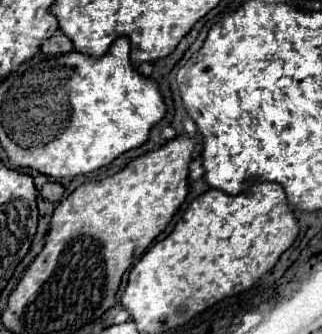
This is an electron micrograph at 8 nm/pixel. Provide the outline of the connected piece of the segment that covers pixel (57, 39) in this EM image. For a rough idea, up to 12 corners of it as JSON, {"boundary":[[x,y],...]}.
{"boundary":[[59,30],[45,44],[43,54],[67,54],[73,50],[69,38]]}

